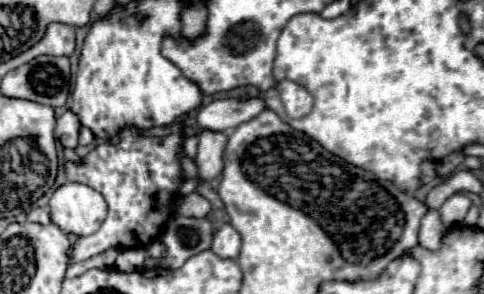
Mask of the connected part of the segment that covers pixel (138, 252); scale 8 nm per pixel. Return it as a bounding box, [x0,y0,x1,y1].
[116,247,146,273]

